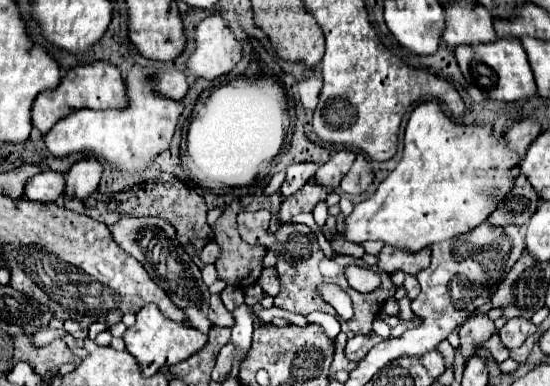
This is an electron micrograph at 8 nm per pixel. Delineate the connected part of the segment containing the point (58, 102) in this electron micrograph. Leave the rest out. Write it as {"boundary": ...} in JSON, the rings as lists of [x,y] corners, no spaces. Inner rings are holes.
{"boundary":[[[93,63],[93,65],[79,65],[65,75],[65,79],[55,87],[55,91],[41,93],[31,109],[33,127],[47,135],[47,131],[63,117],[79,109],[125,109],[129,105],[125,81],[119,71],[109,63]]]}

